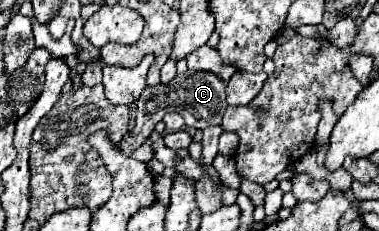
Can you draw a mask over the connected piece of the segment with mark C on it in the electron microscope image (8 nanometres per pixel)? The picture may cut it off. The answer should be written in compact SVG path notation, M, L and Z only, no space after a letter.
M186 70L184 74L178 74L172 82L168 84L158 84L158 86L146 86L138 98L138 108L134 114L134 128L130 130L130 134L126 134L122 138L122 142L116 144L116 148L126 154L132 156L136 152L138 146L142 146L150 134L154 132L154 126L162 120L162 116L166 112L176 110L178 114L182 114L186 118L186 126L188 128L196 128L196 130L204 130L208 126L220 126L222 124L222 116L226 110L226 92L224 92L224 82L212 74L212 72L192 72Z

